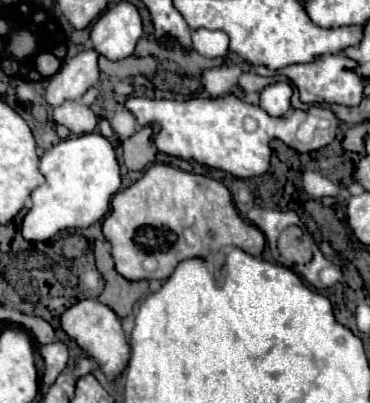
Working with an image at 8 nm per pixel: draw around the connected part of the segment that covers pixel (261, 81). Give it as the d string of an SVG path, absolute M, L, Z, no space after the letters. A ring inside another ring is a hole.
M244 72L242 76L240 76L240 86L242 86L242 90L244 92L260 92L260 90L264 90L268 84L274 84L274 82L278 82L280 78L278 76L274 76L274 78L264 78L264 76L258 76L258 74L254 74L254 72Z

